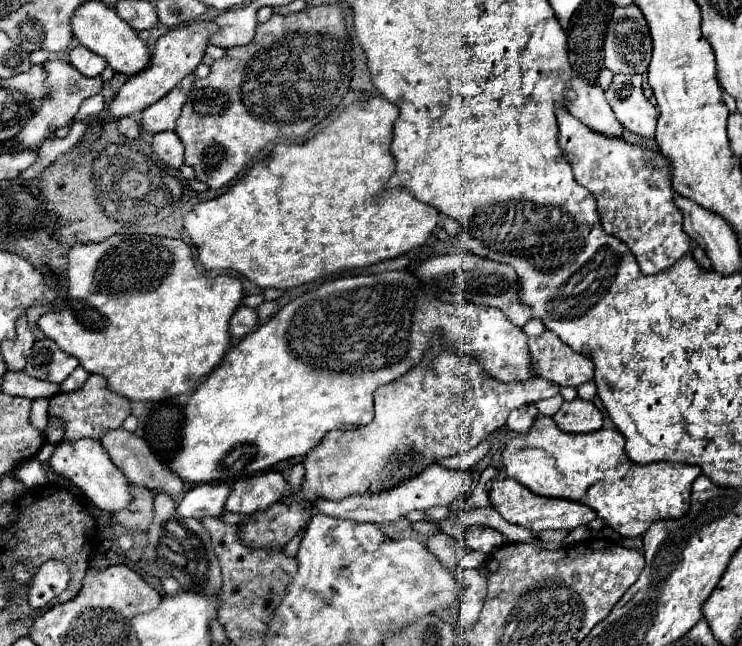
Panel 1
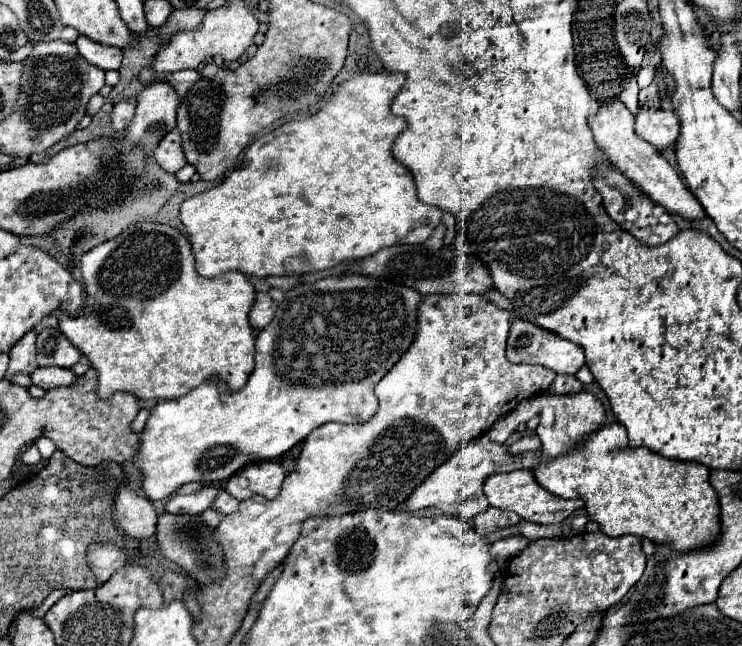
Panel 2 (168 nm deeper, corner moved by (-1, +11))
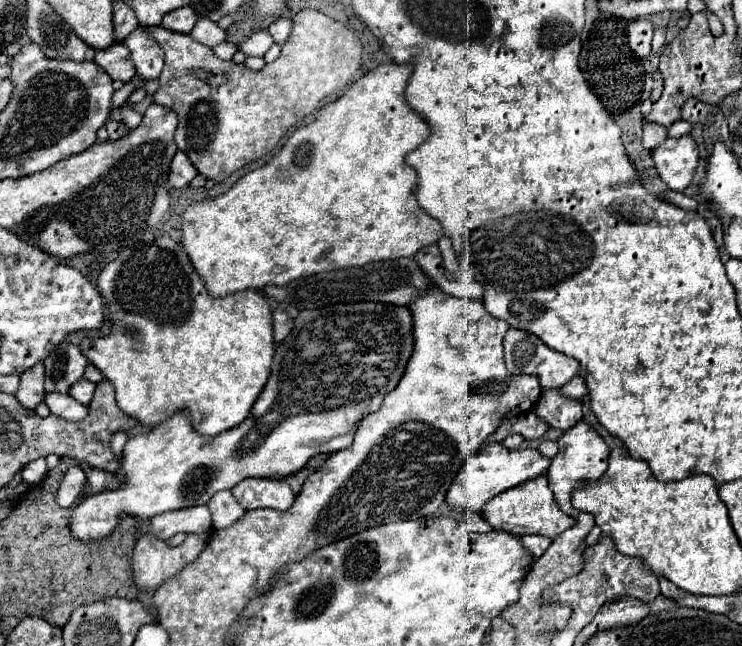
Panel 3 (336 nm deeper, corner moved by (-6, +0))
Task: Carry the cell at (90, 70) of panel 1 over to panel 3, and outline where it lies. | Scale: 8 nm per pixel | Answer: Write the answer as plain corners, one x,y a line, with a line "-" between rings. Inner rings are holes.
116,43
104,51
98,51
94,61
102,65
112,79
120,79
126,83
136,75
136,67
130,61
130,51
124,43

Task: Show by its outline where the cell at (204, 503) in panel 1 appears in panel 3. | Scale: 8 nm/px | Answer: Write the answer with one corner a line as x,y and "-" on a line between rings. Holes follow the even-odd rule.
206,505
190,507
186,511
170,511
150,519
148,533
156,539
170,539
176,533
206,533
212,529
212,515

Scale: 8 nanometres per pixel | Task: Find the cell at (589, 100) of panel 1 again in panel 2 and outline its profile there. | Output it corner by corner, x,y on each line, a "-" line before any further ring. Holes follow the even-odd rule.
611,98
607,102
599,104
599,112
589,116
589,128
595,136
595,142
599,148
603,148
611,158
613,164
617,164
617,168
621,172
625,172
635,184
641,186
641,190
651,196
657,204
665,206
669,212
695,222
695,220
705,220
707,214
701,208
699,200
685,188
685,184
681,182
679,174
673,170
673,166
659,154
657,148
653,148
649,142
641,140
635,130
633,130
633,114
623,106
623,102
619,102
617,98

